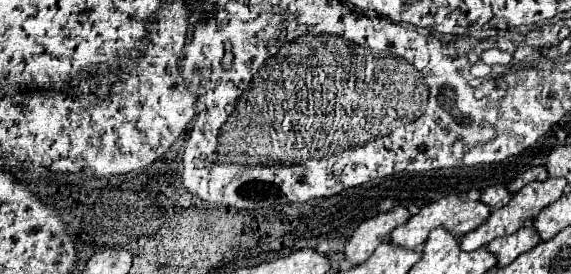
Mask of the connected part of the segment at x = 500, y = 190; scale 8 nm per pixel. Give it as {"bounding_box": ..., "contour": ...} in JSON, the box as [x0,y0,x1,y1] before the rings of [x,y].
{"bounding_box":[480,184,512,208],"contour":[[[504,184],[490,186],[490,188],[486,188],[486,190],[482,192],[482,196],[480,196],[480,200],[482,200],[484,204],[492,206],[492,208],[500,208],[500,206],[504,206],[510,198],[512,198],[512,192],[510,192],[508,186],[504,186]]]}

